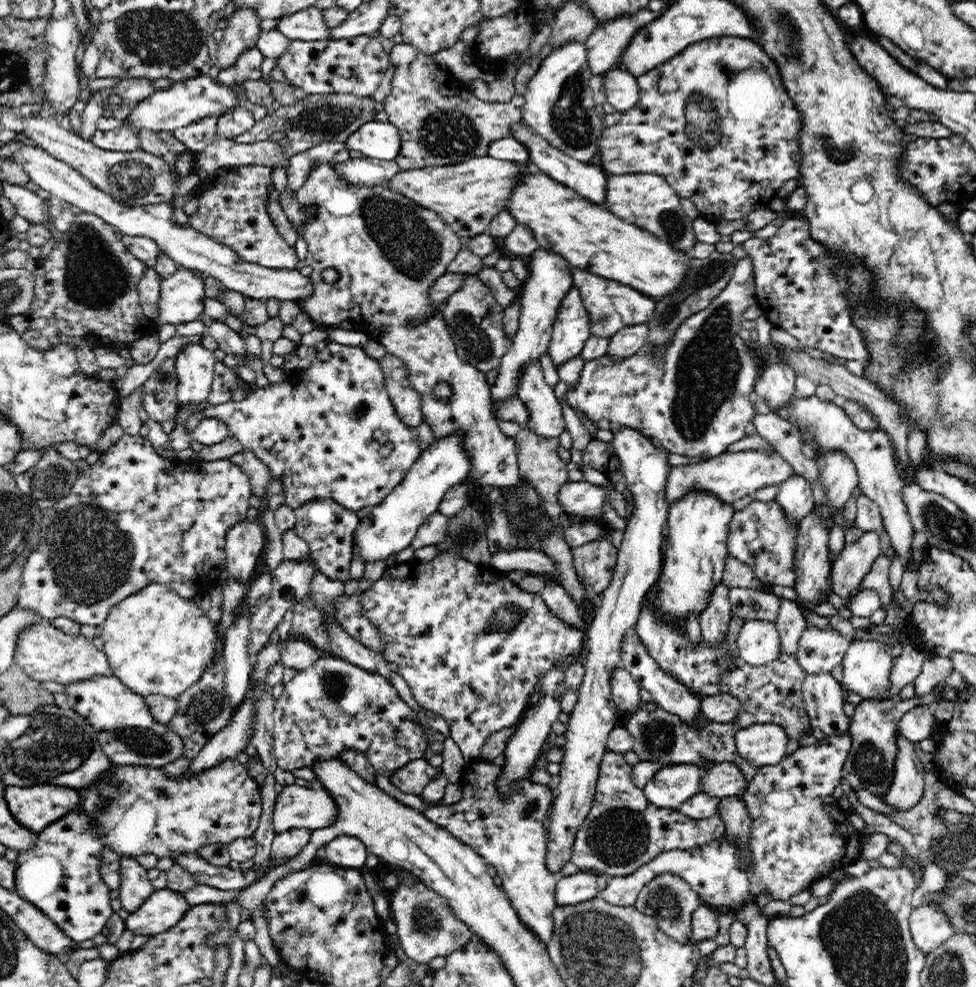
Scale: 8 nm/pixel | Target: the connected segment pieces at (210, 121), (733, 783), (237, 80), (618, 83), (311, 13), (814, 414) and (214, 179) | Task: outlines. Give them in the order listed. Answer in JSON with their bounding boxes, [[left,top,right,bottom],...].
[[171,116,219,153],[700,762,746,799],[219,46,264,86],[603,65,640,112],[276,7,329,41],[777,395,921,573],[189,164,296,270]]

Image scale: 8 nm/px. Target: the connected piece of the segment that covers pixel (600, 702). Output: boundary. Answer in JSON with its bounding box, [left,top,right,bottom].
[546,428,670,875]

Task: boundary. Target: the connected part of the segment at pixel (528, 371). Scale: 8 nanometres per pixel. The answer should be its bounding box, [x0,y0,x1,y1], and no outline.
[517,361,566,438]

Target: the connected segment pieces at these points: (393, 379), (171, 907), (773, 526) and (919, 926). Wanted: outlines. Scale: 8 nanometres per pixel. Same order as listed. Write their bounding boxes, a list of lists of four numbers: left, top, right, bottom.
[[379,353,424,428],[125,888,191,935],[727,500,798,586],[909,903,957,955]]

